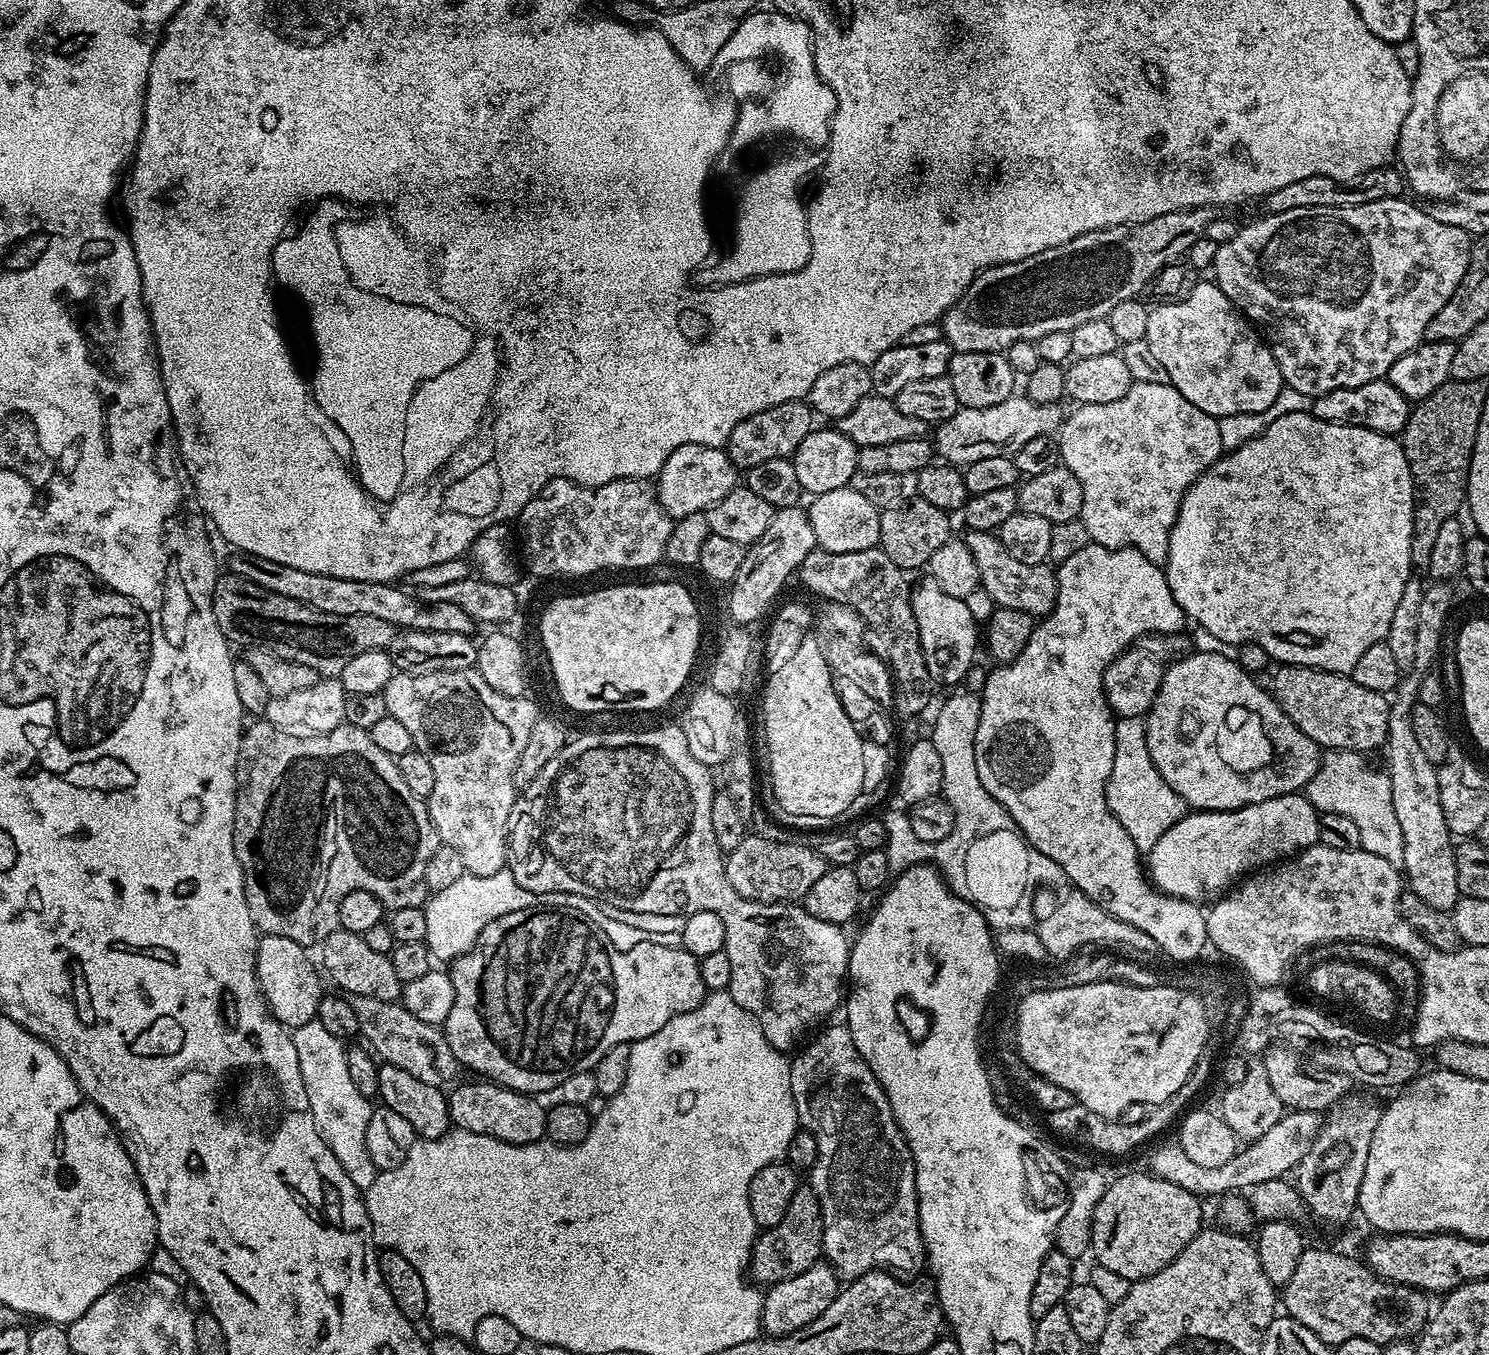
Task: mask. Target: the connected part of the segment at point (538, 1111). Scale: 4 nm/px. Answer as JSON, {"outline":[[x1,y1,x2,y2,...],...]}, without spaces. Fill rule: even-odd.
{"outline":[[457,1083,457,1088,447,1093,448,1112,452,1116,452,1124,457,1129,474,1134,486,1134,507,1144,534,1144,545,1139,548,1114,545,1105,540,1105,535,1095,515,1092,501,1084,476,1083,480,1084]]}

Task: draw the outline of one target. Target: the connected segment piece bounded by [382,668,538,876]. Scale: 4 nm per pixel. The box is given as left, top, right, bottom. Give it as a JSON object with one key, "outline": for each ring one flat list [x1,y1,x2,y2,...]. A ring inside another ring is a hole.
{"outline":[[475,668,464,669,458,679,445,679,438,672,420,674,415,679,416,684,412,680,404,681,400,674,393,675,392,682,385,686,382,695,388,707,387,715,407,718,408,729,420,736,420,743,414,746,415,750,425,755,434,768,434,788,426,799,426,816,435,839,440,844,454,846,454,850,458,850,465,873,480,876,498,874,508,862,508,819,513,819,513,808,518,797,518,790,514,786,514,770,537,720,536,704,528,700,527,695,498,694,498,690,489,686,486,678,482,678],[415,688,417,696,409,704,403,704,404,695]]}

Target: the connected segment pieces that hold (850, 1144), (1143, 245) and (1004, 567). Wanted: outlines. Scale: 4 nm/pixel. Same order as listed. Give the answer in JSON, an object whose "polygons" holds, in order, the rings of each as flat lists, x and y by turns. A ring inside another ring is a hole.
{"polygons":[[[840,1023,827,1028,817,1031,807,1041,808,1049,801,1056,793,1055,790,1060,790,1090,794,1106,797,1110,802,1109,799,1123,803,1131,814,1134,818,1142,818,1158,810,1170,810,1186,814,1194,818,1194,824,1219,823,1259,835,1268,837,1276,848,1282,877,1270,895,1270,900,1274,916,1272,925,1267,926,1253,918,1222,916,1167,912,1152,890,1110,886,1094,880,1090,874,1070,870,1070,862,1054,858,1054,848,1027],[804,1084,809,1084,805,1096]],[[1212,206,1174,210,1141,224,1119,224,1082,234,1070,242,1062,242,1062,246,1054,246,1050,250,1042,250,1042,254,1022,258,1022,262,1006,262,984,268,974,278,974,282,970,282,962,298,958,298,958,302,946,310,942,317,943,339,958,352,1007,353,1014,342,1035,342,1042,338,1042,334,1071,333,1082,326,1082,322,1090,322,1090,318,1106,318,1110,310,1118,306,1118,302,1137,299,1141,295,1140,291,1143,288,1145,291,1167,264,1179,261,1187,254,1190,246,1200,240,1206,226,1217,215,1217,209]],[[968,532,963,542,973,555,980,575,979,587,993,600,996,608,1022,610,1033,618,1043,618,1056,606,1056,573,1047,563,1018,562,1002,546,999,535,990,532]]]}

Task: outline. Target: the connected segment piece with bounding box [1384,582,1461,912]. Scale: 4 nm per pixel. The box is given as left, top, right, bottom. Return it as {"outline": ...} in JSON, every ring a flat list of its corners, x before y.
{"outline":[[1432,582,1424,589,1422,607,1418,613,1414,666,1401,675,1400,687,1396,689,1391,701,1388,736,1384,747,1387,764,1385,767,1388,777,1391,778,1391,801,1394,802,1399,830,1403,834,1401,865,1407,887,1428,906,1443,912,1452,911,1461,897,1458,890,1454,836,1446,824,1440,803,1438,768,1423,753,1418,736,1414,734,1412,709,1419,701,1420,683,1424,673,1440,660,1445,647,1444,627,1447,626,1448,615,1452,612,1452,586,1448,582]]}

